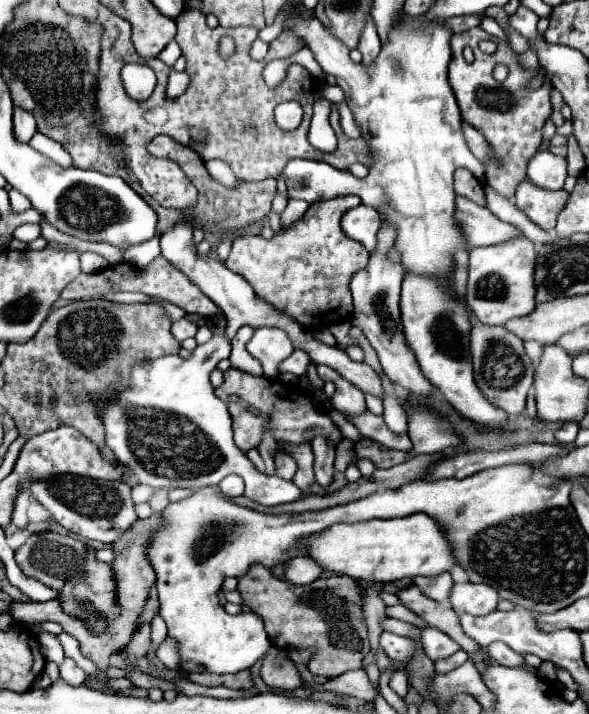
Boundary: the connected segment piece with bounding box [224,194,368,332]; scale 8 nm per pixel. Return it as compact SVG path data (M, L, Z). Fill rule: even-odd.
M338 196L330 200L318 200L314 202L308 212L302 216L302 220L296 220L292 226L276 232L270 240L262 236L238 236L232 244L230 256L224 262L228 270L240 274L246 278L246 282L254 288L256 296L270 306L278 308L280 312L294 318L302 328L314 332L320 328L332 326L332 322L344 322L352 318L352 296L348 292L348 276L356 272L358 268L364 268L368 262L368 250L348 238L340 228L340 216L348 210L360 204L358 196Z

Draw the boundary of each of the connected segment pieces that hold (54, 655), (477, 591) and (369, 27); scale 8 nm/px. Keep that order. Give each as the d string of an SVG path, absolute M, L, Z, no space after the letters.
M42 632L38 637L40 650L44 654L46 660L54 660L56 664L62 664L64 656L62 656L62 650L60 650L60 644L56 636L51 636L48 632Z
M455 584L450 593L450 601L458 615L486 616L498 606L498 592L488 584Z
M372 18L366 20L366 28L364 28L362 36L360 36L358 50L362 52L362 64L364 66L370 66L380 54L380 40L378 40L378 34L376 34Z

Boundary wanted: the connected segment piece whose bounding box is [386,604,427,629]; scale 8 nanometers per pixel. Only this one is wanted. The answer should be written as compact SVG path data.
M398 604L396 606L387 606L386 614L388 617L396 618L403 622L408 622L421 629L427 626L427 624L419 616L415 615L403 604Z

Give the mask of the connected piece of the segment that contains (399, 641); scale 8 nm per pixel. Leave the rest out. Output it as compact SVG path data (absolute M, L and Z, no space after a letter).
M384 632L380 636L380 646L384 648L384 652L388 654L388 658L396 666L406 666L414 658L414 654L418 650L418 644L414 640L408 640L408 638L390 634L390 632Z

